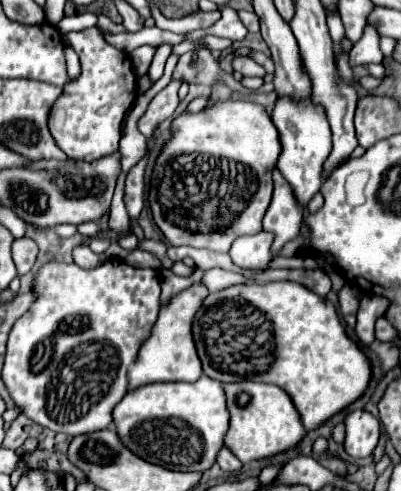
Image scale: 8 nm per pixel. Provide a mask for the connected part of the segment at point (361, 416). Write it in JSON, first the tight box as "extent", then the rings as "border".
{"extent":[344,410,380,458],"border":[[[354,410],[346,414],[344,424],[346,424],[344,450],[352,458],[370,456],[380,438],[380,422],[368,410]]]}

